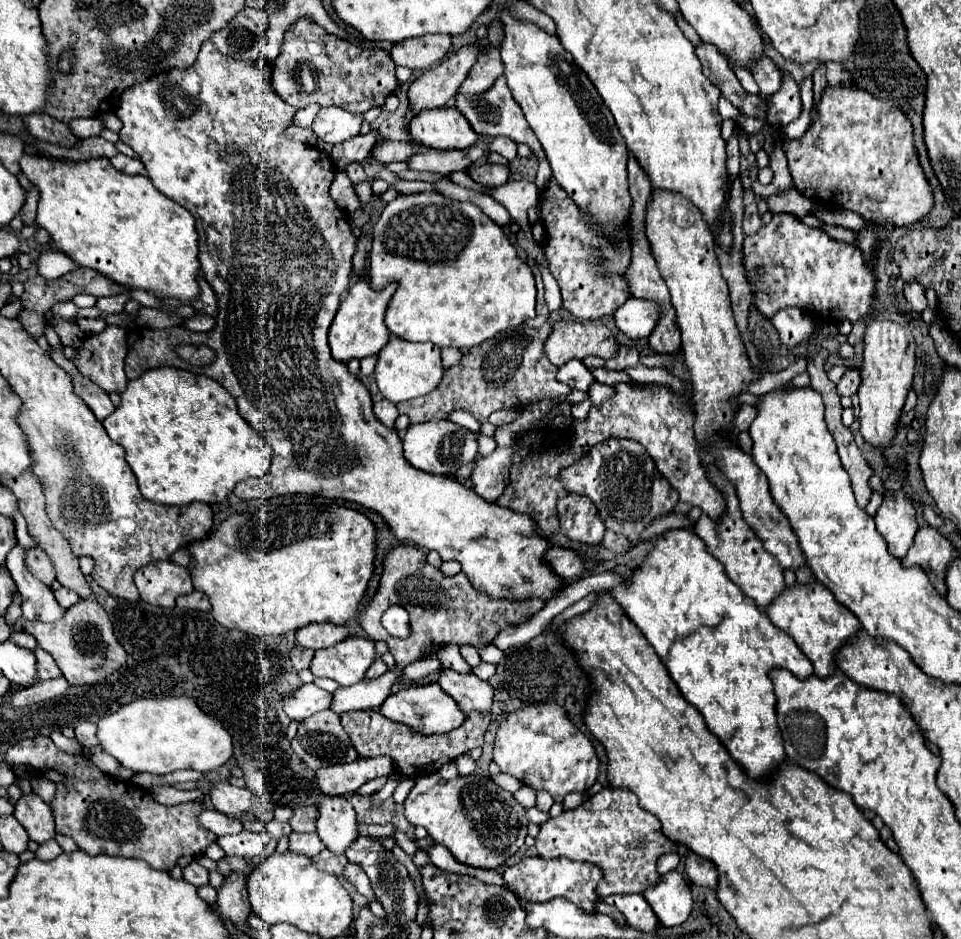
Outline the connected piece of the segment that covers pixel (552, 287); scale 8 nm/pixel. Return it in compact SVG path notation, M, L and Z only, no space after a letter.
M541 268L541 274L543 274L543 284L545 284L545 302L549 306L549 312L553 314L559 314L561 312L561 296L559 296L559 285L551 272L547 268Z

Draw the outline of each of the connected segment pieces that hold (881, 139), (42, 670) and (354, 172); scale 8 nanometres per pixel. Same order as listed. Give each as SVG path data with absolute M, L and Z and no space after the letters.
M829 86L817 106L817 118L813 126L805 132L805 136L785 142L783 150L789 160L789 172L795 180L795 188L801 194L817 198L825 204L835 202L857 212L867 222L881 226L907 226L919 222L935 206L933 188L917 160L913 126L909 118L899 108L885 108L885 102L877 100L869 92L863 92L861 88Z
M37 648L35 656L37 656L37 664L39 664L39 676L43 676L43 680L61 676L61 672L59 672L59 668L57 668L57 664L55 664L51 654L47 654L41 648Z
M351 162L351 164L345 168L345 172L347 172L347 176L351 178L353 184L357 184L357 182L361 182L361 180L367 180L367 176L365 176L365 172L363 172L363 166L361 166L359 162Z

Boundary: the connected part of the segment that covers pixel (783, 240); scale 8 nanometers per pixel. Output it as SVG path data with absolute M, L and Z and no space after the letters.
M773 214L773 220L765 224L755 236L743 240L743 264L751 280L751 290L757 302L757 308L763 316L771 318L775 312L787 306L799 306L807 312L815 312L823 322L859 322L869 314L875 304L877 274L873 266L863 258L863 252L855 244L839 242L827 236L825 230L807 226L799 216L793 214Z

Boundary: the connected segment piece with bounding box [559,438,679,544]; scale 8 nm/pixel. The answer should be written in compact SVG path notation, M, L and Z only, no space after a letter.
M607 438L571 466L561 468L559 478L567 492L585 494L593 500L607 530L627 536L633 544L641 540L643 530L651 526L655 518L671 514L679 502L677 492L659 476L651 456L635 440Z

